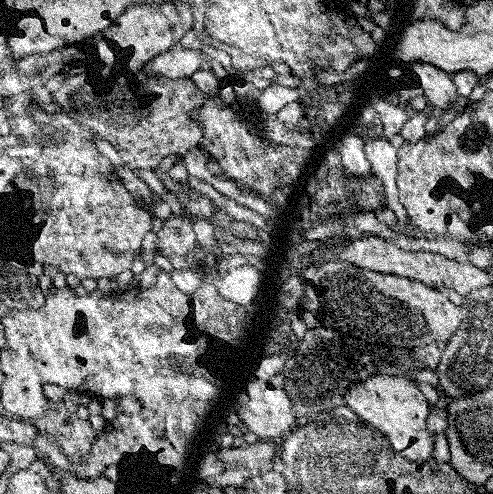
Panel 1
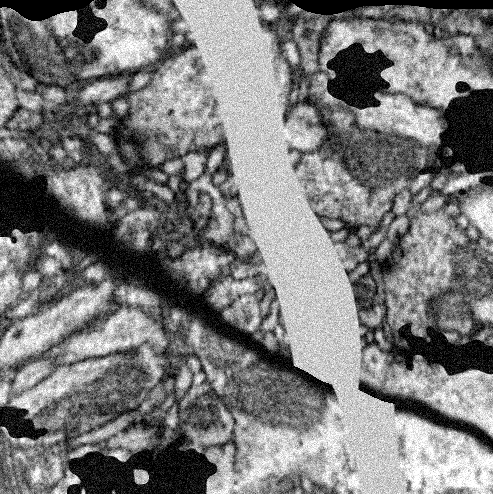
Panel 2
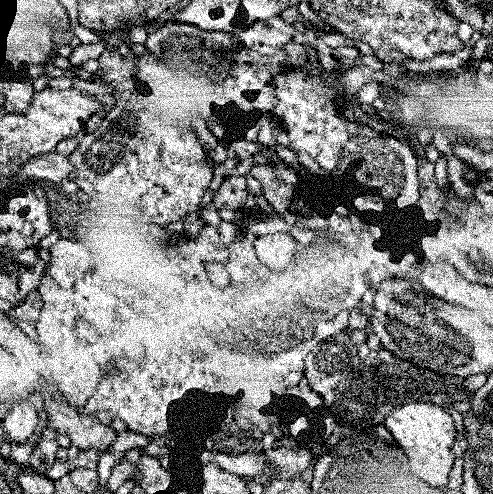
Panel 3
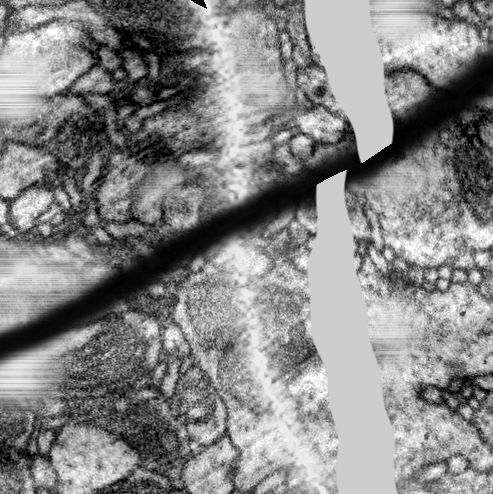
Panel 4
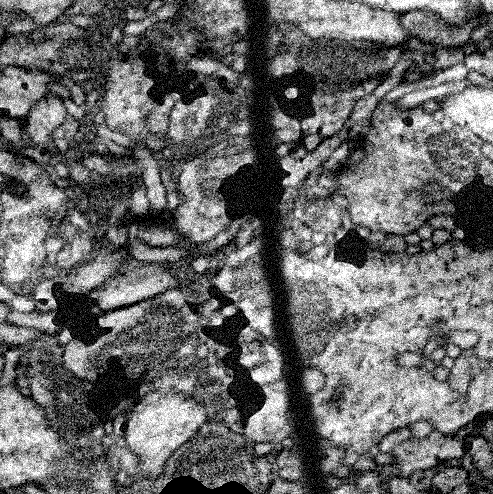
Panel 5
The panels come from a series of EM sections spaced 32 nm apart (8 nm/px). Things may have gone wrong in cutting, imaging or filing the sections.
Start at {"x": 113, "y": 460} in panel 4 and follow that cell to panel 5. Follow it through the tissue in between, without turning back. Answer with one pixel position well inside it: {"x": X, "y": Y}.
{"x": 161, "y": 420}

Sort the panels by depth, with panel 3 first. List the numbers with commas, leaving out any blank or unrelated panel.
3, 1, 4, 5, 2

